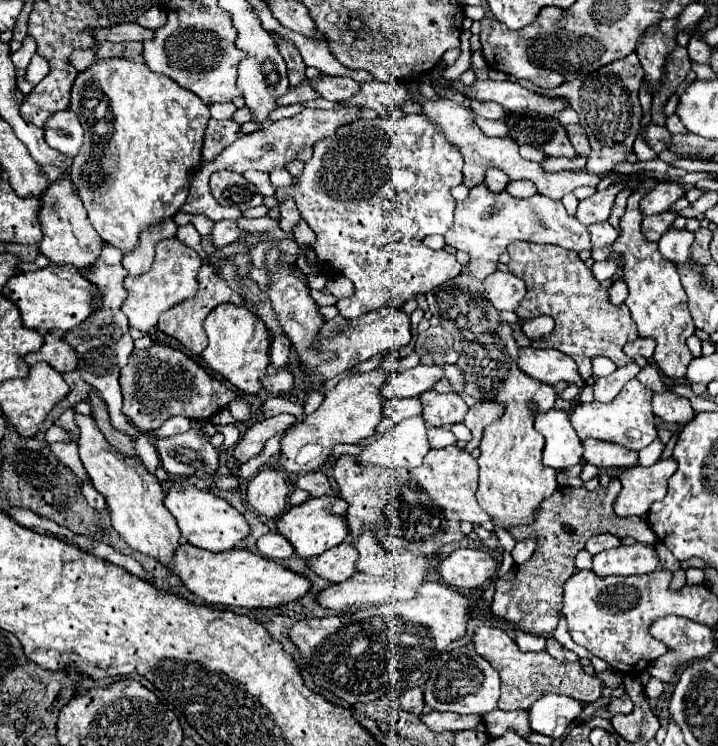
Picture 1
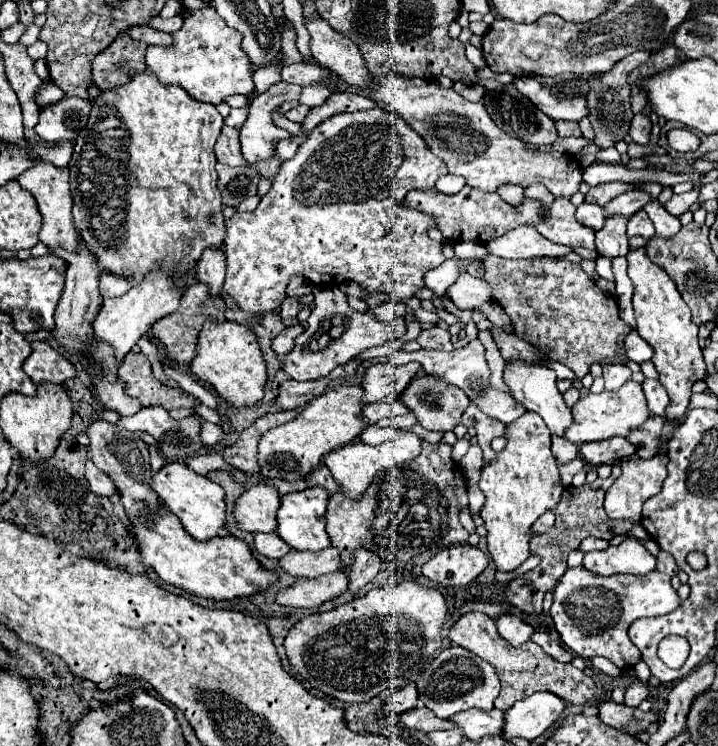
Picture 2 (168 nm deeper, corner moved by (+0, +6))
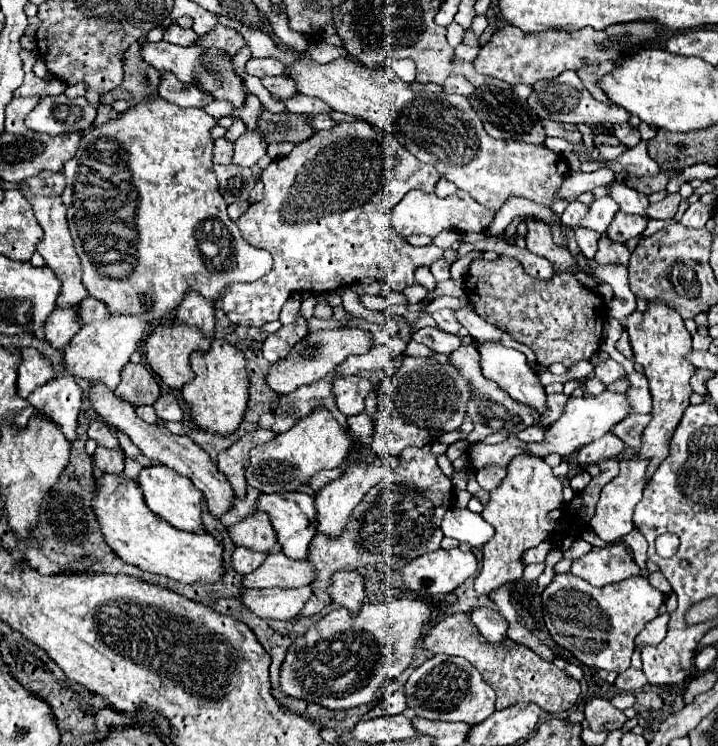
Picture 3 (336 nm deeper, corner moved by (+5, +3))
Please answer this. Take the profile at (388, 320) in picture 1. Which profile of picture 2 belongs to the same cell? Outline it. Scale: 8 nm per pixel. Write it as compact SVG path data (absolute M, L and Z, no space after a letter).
M314 287L314 307L308 317L308 327L296 339L294 349L282 357L282 369L294 381L312 381L328 377L330 371L338 365L348 363L366 349L384 345L386 341L398 339L406 333L406 327L400 325L394 329L386 321L374 319L370 313L358 313L346 303L346 295L338 287Z

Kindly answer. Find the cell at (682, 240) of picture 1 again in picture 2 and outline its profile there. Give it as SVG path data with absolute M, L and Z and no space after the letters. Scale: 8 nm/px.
M652 199L644 205L644 211L648 213L650 221L654 223L656 235L660 235L662 239L668 239L672 235L676 235L676 231L680 231L680 221L678 217L668 215L668 211L664 211L664 207L658 203L658 199Z

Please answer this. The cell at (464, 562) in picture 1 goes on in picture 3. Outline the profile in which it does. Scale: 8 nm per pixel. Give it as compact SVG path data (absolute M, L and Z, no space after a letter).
M461 548L437 550L437 552L429 552L429 554L423 554L415 560L411 560L403 568L403 584L411 592L415 592L419 598L449 594L457 586L461 586L469 576L473 576L477 572L477 568L479 568L479 564L477 564L477 558L471 550L461 550Z

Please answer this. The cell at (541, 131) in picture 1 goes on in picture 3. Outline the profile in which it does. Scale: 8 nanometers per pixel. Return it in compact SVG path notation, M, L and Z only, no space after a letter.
M479 86L473 96L469 98L473 110L479 114L481 122L485 124L485 130L493 138L501 140L521 140L529 144L543 144L545 142L545 132L541 126L541 120L533 114L531 106L527 100L515 96L511 90L503 90L497 86Z

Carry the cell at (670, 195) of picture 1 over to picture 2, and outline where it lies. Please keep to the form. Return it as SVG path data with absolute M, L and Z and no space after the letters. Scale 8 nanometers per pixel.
M638 189L626 191L622 195L616 195L612 201L608 201L604 205L604 215L606 217L612 217L612 215L630 217L636 211L640 211L648 199L652 199L652 197L648 193L644 193L644 191L638 191Z

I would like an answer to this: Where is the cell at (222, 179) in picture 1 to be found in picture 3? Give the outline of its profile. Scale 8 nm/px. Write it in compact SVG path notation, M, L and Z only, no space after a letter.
M215 164L213 170L219 180L219 192L227 204L245 202L249 198L249 192L255 186L255 178L251 176L249 168L241 168L235 164L229 164L229 166Z

